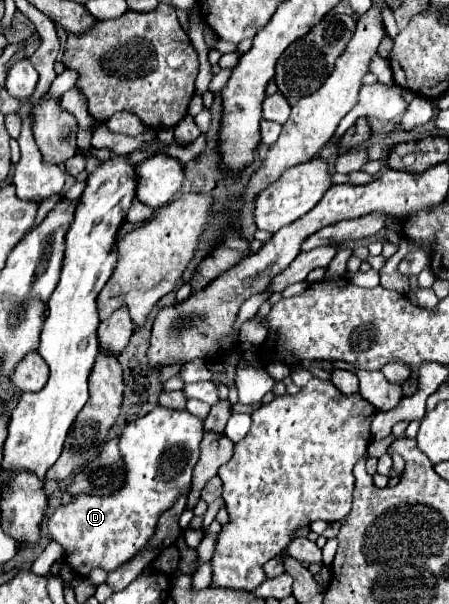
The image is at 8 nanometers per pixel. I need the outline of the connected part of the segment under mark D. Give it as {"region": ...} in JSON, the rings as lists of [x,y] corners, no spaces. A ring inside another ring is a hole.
{"region":[[[155,407],[145,417],[125,427],[121,441],[119,441],[119,449],[121,449],[121,455],[127,467],[125,485],[111,497],[79,495],[73,499],[71,505],[59,507],[47,523],[53,541],[63,545],[65,561],[75,569],[77,575],[87,577],[89,571],[95,567],[115,571],[119,565],[129,561],[133,555],[137,555],[145,547],[145,543],[155,533],[155,523],[159,515],[167,511],[177,501],[179,495],[191,489],[191,471],[199,459],[201,439],[203,439],[203,421],[185,409]]]}

